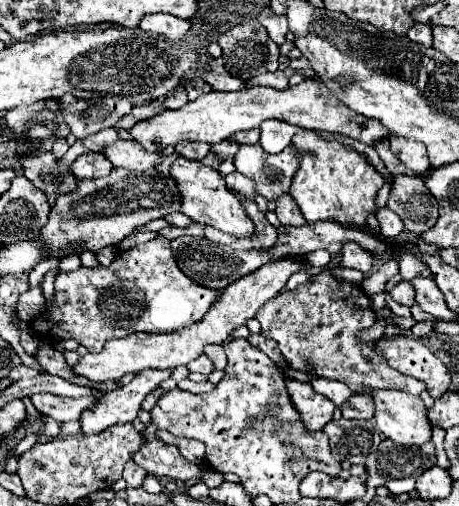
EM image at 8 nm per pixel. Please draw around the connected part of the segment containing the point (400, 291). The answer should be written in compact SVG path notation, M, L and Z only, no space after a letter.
M399 281L389 293L391 293L391 297L393 297L397 303L407 305L407 307L413 305L413 289L411 289L411 283L409 283L409 281Z

